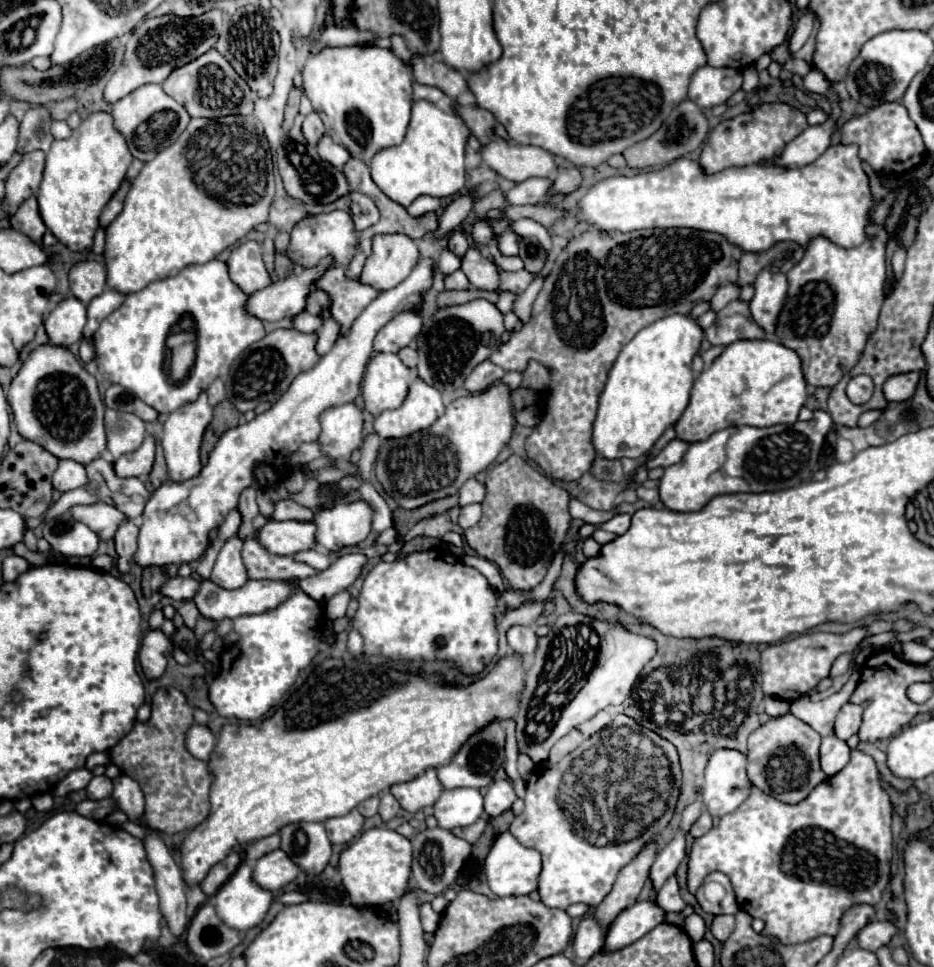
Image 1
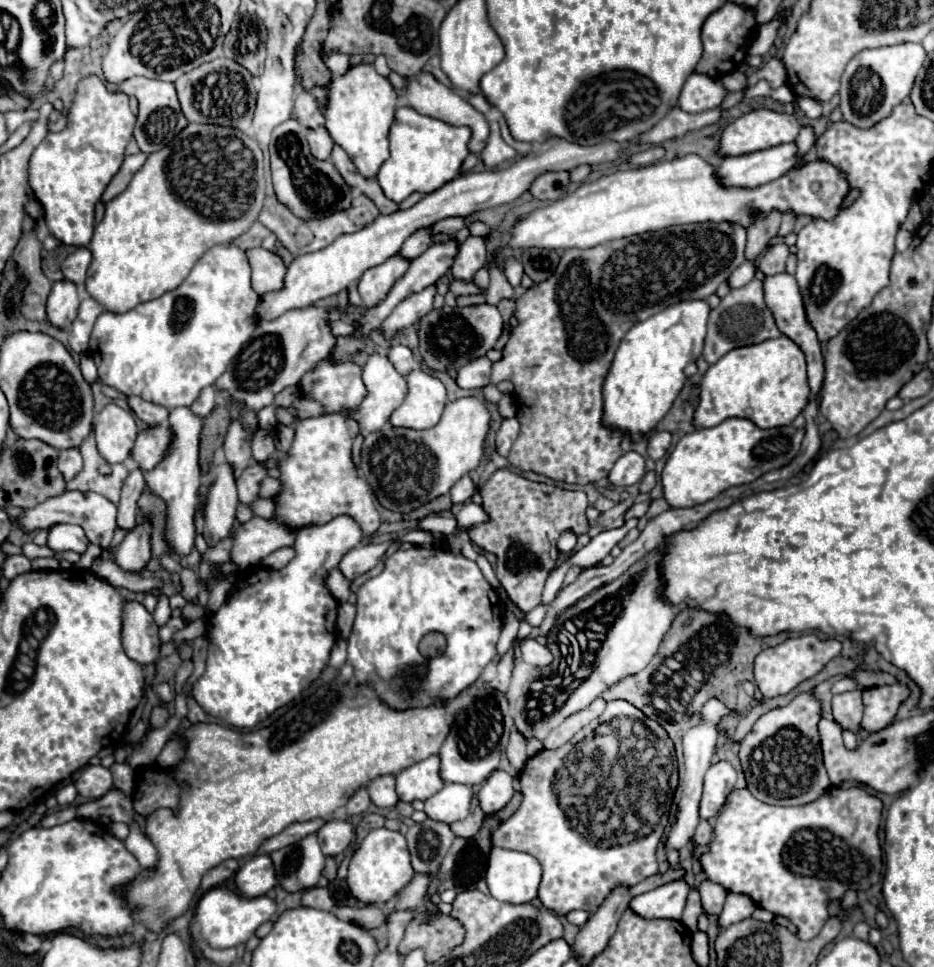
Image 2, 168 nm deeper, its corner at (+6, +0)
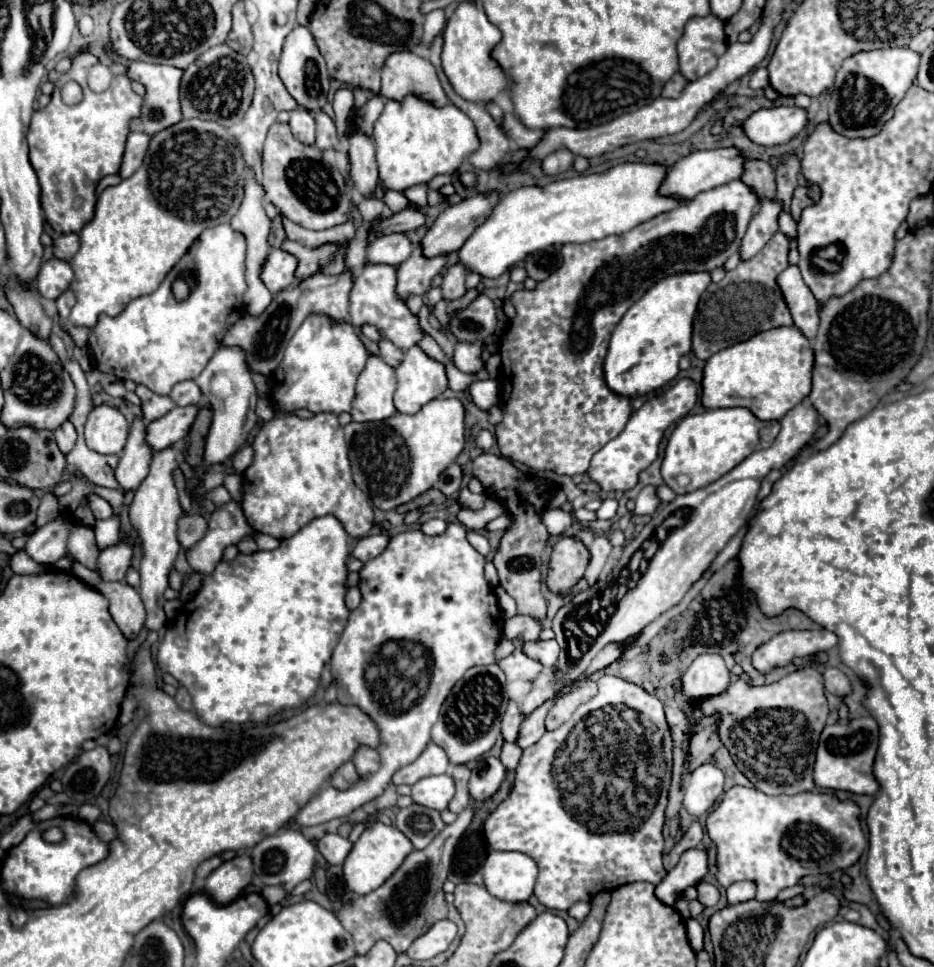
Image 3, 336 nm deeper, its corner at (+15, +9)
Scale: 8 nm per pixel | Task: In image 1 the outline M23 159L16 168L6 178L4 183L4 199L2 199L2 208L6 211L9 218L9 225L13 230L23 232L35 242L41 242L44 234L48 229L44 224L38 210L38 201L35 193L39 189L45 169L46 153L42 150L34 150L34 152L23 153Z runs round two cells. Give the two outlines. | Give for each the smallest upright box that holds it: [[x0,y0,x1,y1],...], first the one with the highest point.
[[2,150,46,215],[8,195,48,242]]

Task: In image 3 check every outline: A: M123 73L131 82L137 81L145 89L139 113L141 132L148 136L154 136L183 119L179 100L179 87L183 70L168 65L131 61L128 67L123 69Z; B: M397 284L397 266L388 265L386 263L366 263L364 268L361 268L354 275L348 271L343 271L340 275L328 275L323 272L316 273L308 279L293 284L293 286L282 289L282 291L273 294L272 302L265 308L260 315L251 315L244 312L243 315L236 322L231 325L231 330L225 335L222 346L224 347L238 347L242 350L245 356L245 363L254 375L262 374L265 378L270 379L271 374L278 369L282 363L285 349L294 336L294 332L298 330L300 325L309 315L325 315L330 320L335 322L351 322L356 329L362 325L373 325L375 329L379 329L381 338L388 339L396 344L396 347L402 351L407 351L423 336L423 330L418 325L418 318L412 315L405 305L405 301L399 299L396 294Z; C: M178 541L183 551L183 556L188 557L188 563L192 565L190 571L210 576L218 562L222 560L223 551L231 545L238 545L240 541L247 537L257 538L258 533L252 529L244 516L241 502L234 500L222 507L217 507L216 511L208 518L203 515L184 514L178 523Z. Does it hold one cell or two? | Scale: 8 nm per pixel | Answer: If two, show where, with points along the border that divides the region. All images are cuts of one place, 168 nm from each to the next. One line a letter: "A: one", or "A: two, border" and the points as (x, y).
A: one
B: two, border (353, 275), (352, 286), (348, 294), (348, 318), (350, 320)
C: two, border (208, 518), (206, 534), (190, 549), (183, 551)

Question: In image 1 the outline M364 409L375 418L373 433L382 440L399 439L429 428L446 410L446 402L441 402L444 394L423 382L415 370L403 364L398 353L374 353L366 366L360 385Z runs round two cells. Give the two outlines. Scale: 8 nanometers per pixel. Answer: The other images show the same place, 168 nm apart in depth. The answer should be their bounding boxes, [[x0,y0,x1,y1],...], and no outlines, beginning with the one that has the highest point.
[[360,353,415,417],[373,377,446,440]]

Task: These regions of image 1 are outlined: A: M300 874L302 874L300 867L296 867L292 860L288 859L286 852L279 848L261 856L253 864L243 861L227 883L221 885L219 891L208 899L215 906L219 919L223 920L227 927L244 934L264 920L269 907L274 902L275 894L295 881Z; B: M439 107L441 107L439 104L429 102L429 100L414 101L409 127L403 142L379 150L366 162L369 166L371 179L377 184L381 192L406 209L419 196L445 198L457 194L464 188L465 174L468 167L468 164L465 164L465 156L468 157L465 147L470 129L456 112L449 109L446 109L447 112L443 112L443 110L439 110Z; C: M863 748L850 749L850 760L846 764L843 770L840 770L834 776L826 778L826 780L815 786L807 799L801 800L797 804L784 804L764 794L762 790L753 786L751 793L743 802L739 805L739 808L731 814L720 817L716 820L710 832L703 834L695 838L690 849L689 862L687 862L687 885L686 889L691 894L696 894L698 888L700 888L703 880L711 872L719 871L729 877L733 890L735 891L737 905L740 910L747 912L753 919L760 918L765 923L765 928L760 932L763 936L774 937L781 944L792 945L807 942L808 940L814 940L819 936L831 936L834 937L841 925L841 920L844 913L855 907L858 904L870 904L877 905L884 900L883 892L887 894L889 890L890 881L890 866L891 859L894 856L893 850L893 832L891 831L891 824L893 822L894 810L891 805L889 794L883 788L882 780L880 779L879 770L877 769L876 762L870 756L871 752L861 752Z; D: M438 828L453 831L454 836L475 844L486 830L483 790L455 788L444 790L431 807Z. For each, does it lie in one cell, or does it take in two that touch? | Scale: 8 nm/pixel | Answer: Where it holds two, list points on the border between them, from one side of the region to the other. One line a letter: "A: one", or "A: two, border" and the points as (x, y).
A: two, border (253, 864), (252, 877), (254, 881), (274, 894)
B: one
C: one
D: two, border (486, 818), (480, 817), (469, 825), (456, 827), (452, 830)

